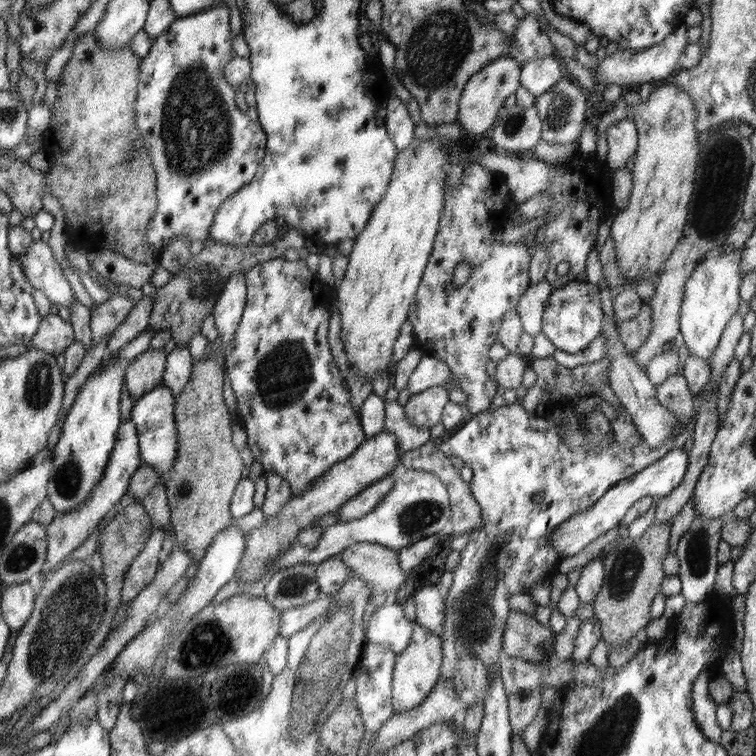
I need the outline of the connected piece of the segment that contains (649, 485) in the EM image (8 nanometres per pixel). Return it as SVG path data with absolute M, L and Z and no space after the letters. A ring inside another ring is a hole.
M675 446L666 456L662 456L656 463L641 470L641 473L634 474L634 477L621 481L617 486L614 486L600 501L597 501L596 505L575 514L566 522L561 522L561 525L553 533L552 545L554 545L554 549L562 554L562 558L578 554L590 542L594 542L598 536L606 534L614 526L619 526L627 510L640 498L670 495L672 490L676 490L682 485L685 475L688 473L688 468L689 454L684 449Z

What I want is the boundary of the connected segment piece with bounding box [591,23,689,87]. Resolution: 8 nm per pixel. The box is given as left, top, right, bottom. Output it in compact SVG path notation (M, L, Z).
M685 23L674 29L664 41L656 46L649 47L648 50L640 52L632 49L618 49L613 54L598 60L598 65L591 71L592 78L596 83L605 82L607 84L619 84L635 87L642 83L653 82L654 80L669 80L675 72L680 70L678 60L684 54L688 46L688 27Z

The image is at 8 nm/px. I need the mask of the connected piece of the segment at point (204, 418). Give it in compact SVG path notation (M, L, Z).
M220 339L209 344L212 351L208 357L200 357L193 361L189 383L182 389L180 395L176 395L176 421L177 435L180 449L173 470L167 474L167 482L164 484L168 505L171 514L171 525L174 527L176 543L178 547L186 549L192 555L192 563L200 564L205 558L209 546L216 540L218 533L228 529L233 524L232 504L236 484L242 478L244 463L240 460L240 452L232 444L232 416L230 408L226 406L226 400L222 396L224 386L224 351Z

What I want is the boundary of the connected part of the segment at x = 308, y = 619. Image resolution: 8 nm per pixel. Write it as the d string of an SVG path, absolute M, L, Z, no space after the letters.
M321 594L316 601L309 602L308 605L281 610L282 636L289 638L299 633L300 630L316 620L316 617L320 617L324 611L328 611L332 607L330 603L332 603L332 598L329 598L329 595Z

